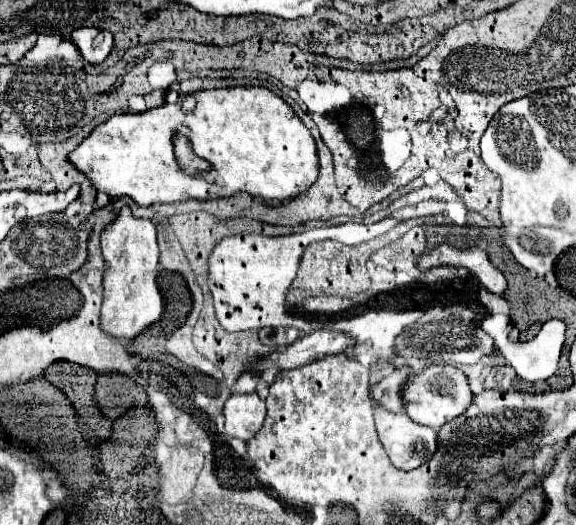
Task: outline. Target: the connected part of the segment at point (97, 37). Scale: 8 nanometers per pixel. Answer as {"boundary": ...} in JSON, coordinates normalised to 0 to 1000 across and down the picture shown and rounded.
{"boundary":[[[165,51],[127,59],[123,78],[137,93],[141,109],[158,124],[179,120],[196,90],[196,67],[189,59],[175,59]]]}

